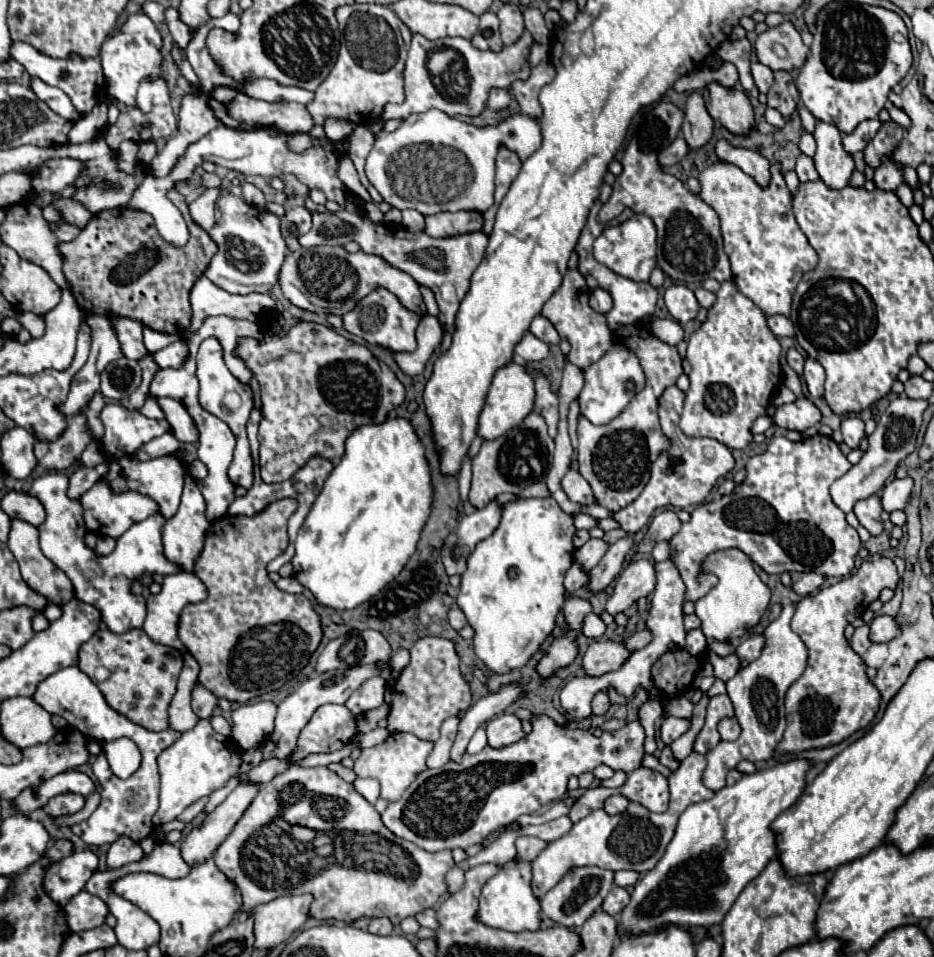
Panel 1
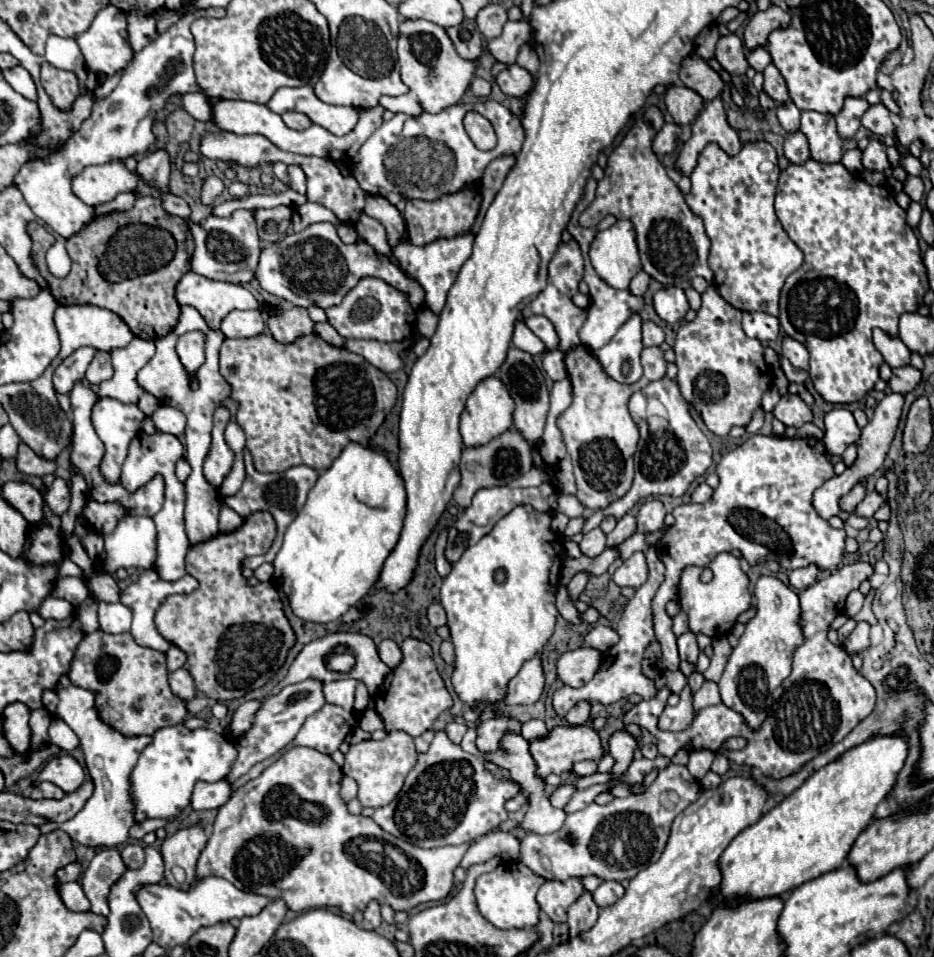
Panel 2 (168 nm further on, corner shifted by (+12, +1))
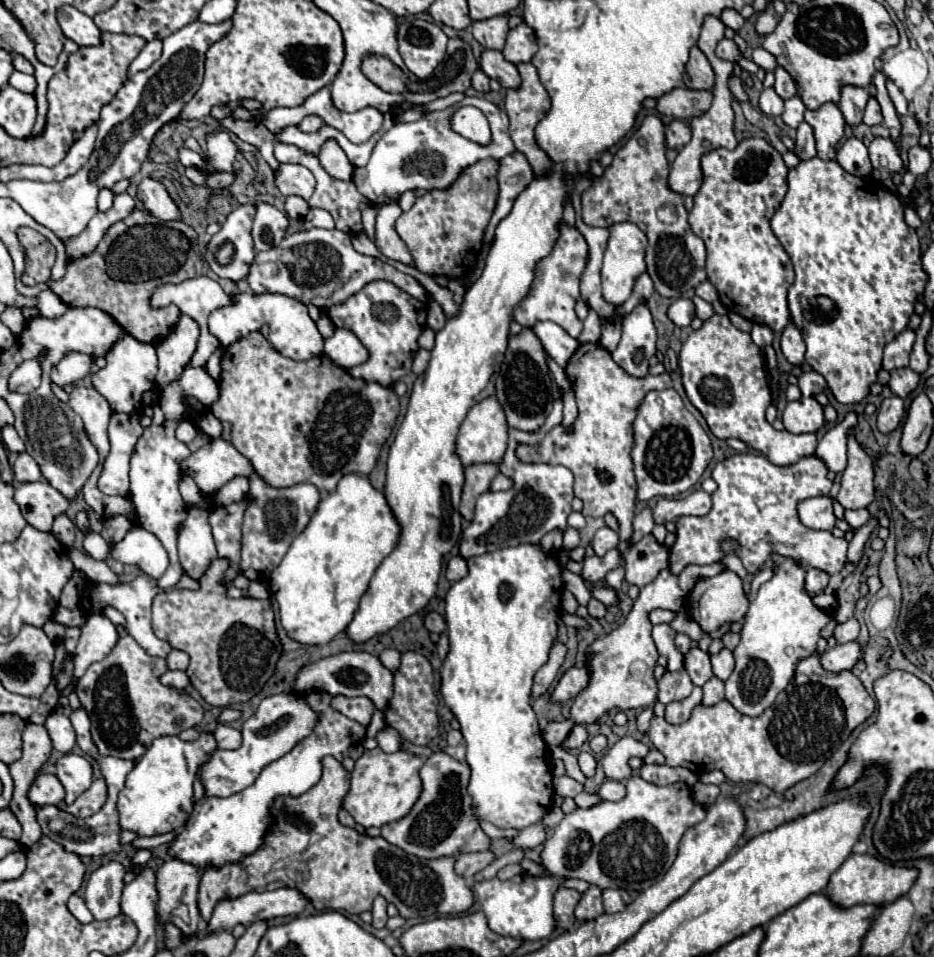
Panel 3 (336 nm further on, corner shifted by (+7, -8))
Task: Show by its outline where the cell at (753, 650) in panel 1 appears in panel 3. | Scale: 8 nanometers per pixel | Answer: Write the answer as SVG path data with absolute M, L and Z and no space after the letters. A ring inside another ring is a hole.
M723 648L719 654L711 656L711 666L713 666L713 676L725 682L729 678L729 674L733 672L733 666L735 666L733 652L727 650L727 648Z

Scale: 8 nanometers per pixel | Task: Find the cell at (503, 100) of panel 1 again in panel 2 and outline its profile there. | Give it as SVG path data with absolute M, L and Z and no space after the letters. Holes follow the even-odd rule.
M474 77L472 83L470 83L470 89L478 97L488 97L490 95L490 83L486 79L482 79L482 77Z

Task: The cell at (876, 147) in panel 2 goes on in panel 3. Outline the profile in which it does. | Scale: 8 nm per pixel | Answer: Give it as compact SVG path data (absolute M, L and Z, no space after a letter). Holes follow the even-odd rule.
M873 138L873 142L869 144L869 158L873 168L879 172L895 174L903 170L903 160L891 138Z

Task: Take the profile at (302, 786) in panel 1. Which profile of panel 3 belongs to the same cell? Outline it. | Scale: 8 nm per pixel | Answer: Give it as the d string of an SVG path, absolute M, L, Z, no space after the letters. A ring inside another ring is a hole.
M325 756L325 758L323 758L323 776L321 776L321 780L319 780L311 790L307 790L305 794L301 794L301 796L297 796L297 798L291 798L291 796L277 796L275 802L273 802L273 806L271 806L273 824L271 824L271 828L267 830L267 834L265 834L265 838L263 838L263 844L261 844L253 854L247 854L241 862L233 862L233 864L225 864L225 866L207 866L207 868L203 870L203 874L201 874L201 884L199 884L199 910L201 910L201 916L203 916L205 920L209 920L213 906L215 906L221 898L227 898L227 894L245 894L247 890L265 892L265 890L281 888L281 886L283 886L283 880L281 880L281 874L283 874L283 872L285 872L285 886L287 886L287 888L297 888L297 890L313 904L313 908L319 910L319 912L339 910L339 912L347 912L347 914L361 914L361 912L365 912L365 910L371 910L371 904L373 904L373 900L375 900L377 896L383 896L387 902L395 904L395 906L399 908L399 914L401 914L403 918L419 918L419 916L421 916L421 918L427 918L427 916L433 916L433 914L459 914L459 912L465 912L465 910L473 904L473 892L469 890L465 878L461 878L461 876L455 872L455 862L457 862L455 856L445 856L445 858L421 860L421 862L419 862L417 856L411 856L411 854L403 852L401 848L389 844L389 842L387 842L385 838L381 838L381 836L373 838L373 836L367 836L367 834L359 834L355 828L343 826L343 824L337 820L337 812L339 812L341 802L343 802L343 798L345 798L347 792L349 792L349 772L347 772L347 770L341 766L341 762L337 762L333 756ZM231 874L241 874L241 878L235 880L235 882L231 882ZM277 876L279 876L279 878L277 878Z

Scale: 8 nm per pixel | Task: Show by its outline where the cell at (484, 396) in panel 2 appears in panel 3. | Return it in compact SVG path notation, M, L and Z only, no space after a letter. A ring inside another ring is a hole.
M489 396L477 402L465 416L459 436L457 436L457 454L465 466L471 464L485 464L485 462L501 462L507 450L507 418L505 412L495 396Z

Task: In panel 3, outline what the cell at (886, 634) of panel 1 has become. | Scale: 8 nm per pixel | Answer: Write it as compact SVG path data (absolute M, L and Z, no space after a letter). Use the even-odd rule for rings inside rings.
M857 640L847 644L837 644L833 650L821 654L821 666L829 672L851 670L863 658L863 648Z

